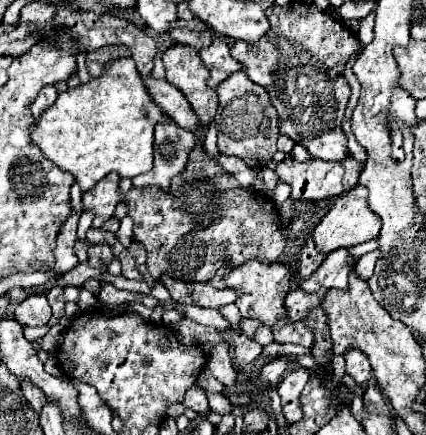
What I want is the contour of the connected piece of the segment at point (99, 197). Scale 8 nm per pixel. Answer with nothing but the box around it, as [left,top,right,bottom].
[82,173,120,229]

